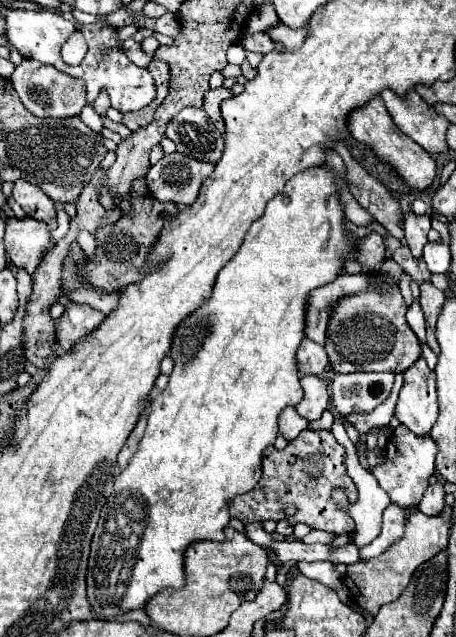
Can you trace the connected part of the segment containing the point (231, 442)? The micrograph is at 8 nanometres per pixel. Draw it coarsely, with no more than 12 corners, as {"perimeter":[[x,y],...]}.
{"perimeter":[[296,174],[174,334],[102,508],[98,616],[186,584],[302,400],[306,298],[354,252]]}

